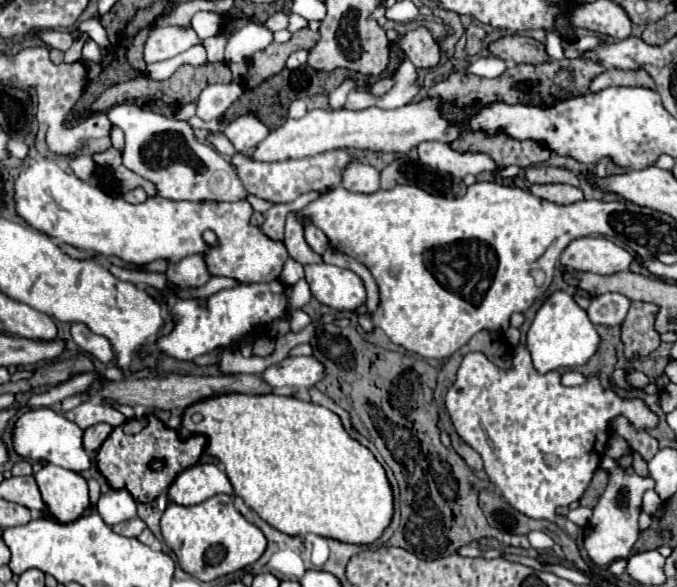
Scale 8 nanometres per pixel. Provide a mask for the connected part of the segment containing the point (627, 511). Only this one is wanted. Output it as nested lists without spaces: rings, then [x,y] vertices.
[[[605,456],[601,460],[603,468],[611,474],[609,478],[609,486],[603,492],[599,504],[593,508],[593,518],[591,522],[585,526],[585,548],[589,552],[589,558],[599,564],[599,566],[607,566],[613,560],[619,558],[629,558],[629,552],[639,536],[639,526],[637,526],[637,518],[641,512],[641,498],[645,494],[645,490],[649,488],[649,484],[653,484],[653,480],[649,476],[637,476],[631,474],[623,468],[617,466],[617,462],[609,456]]]

